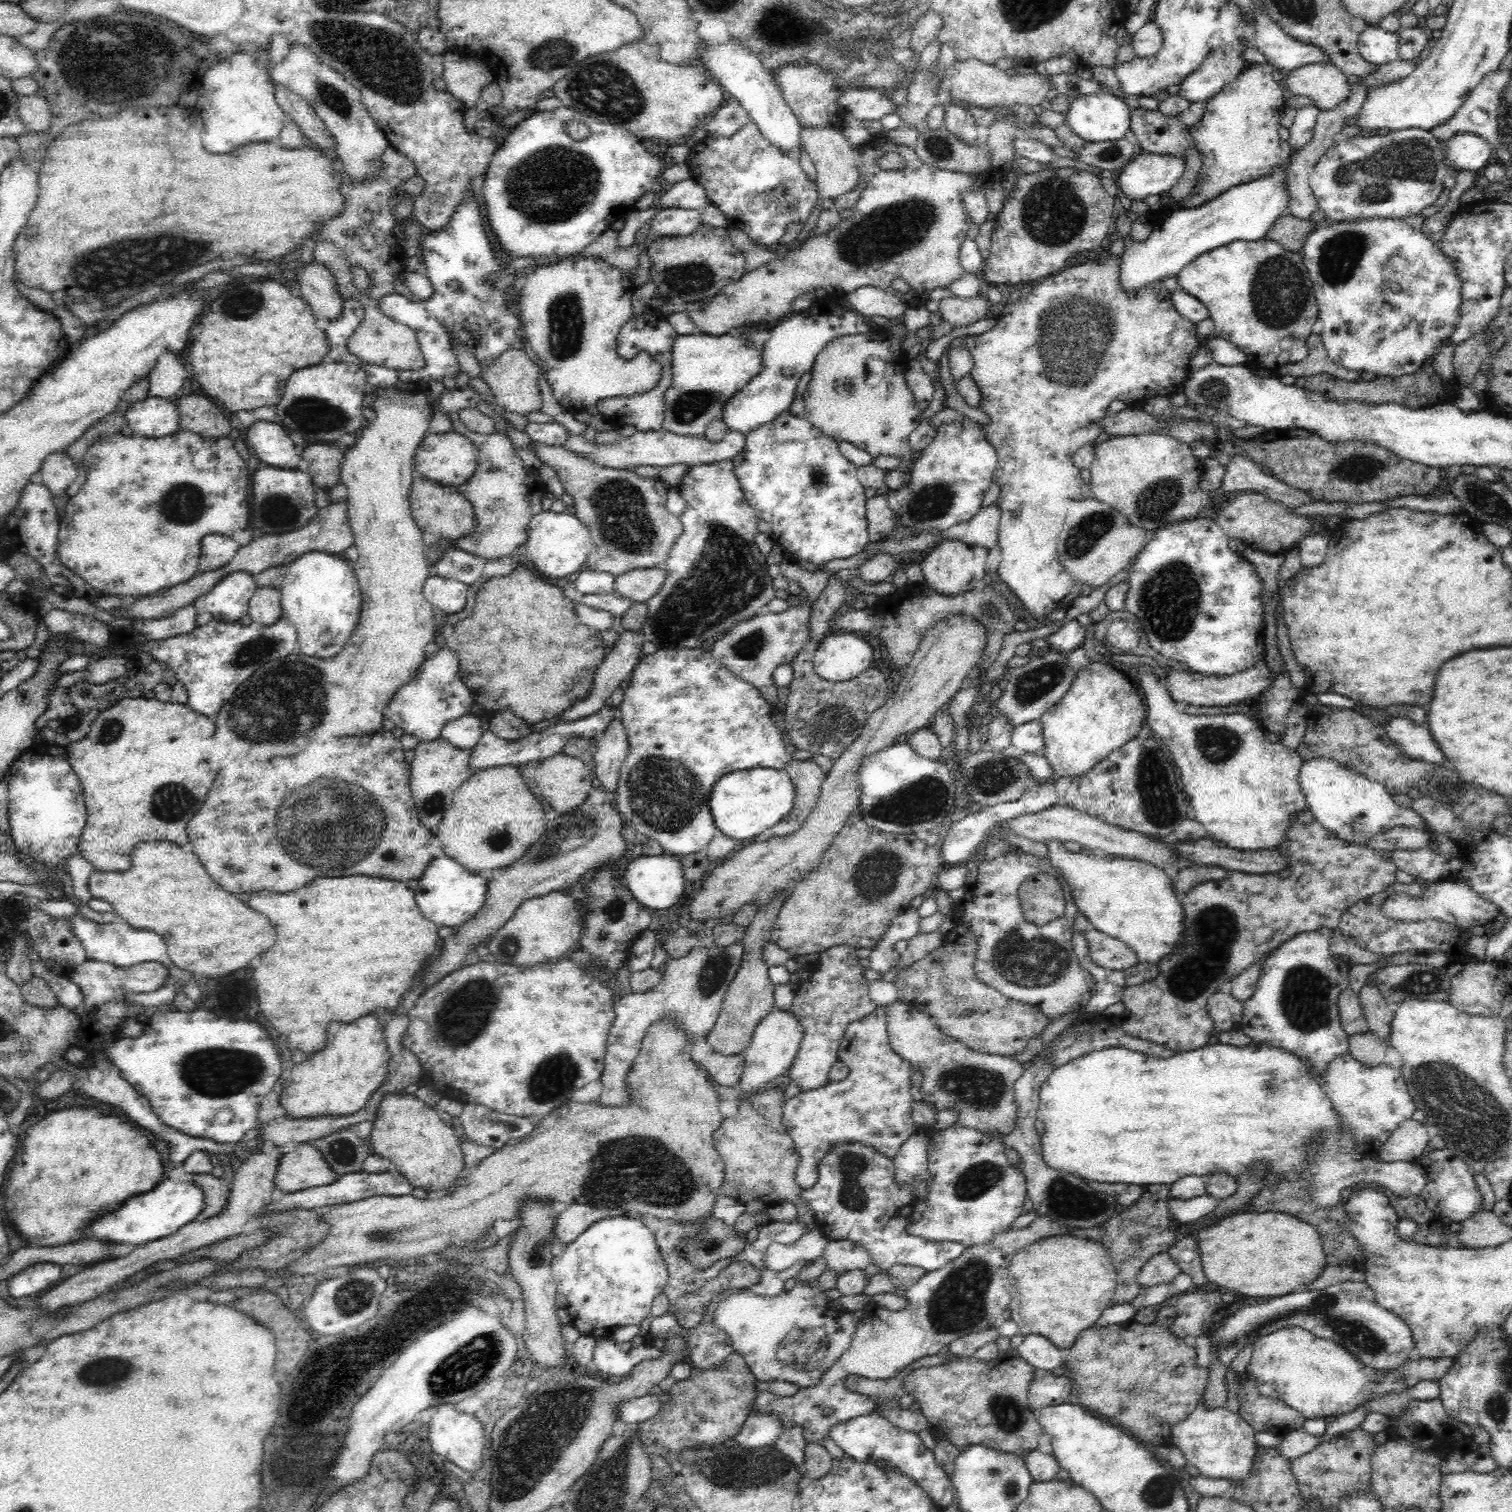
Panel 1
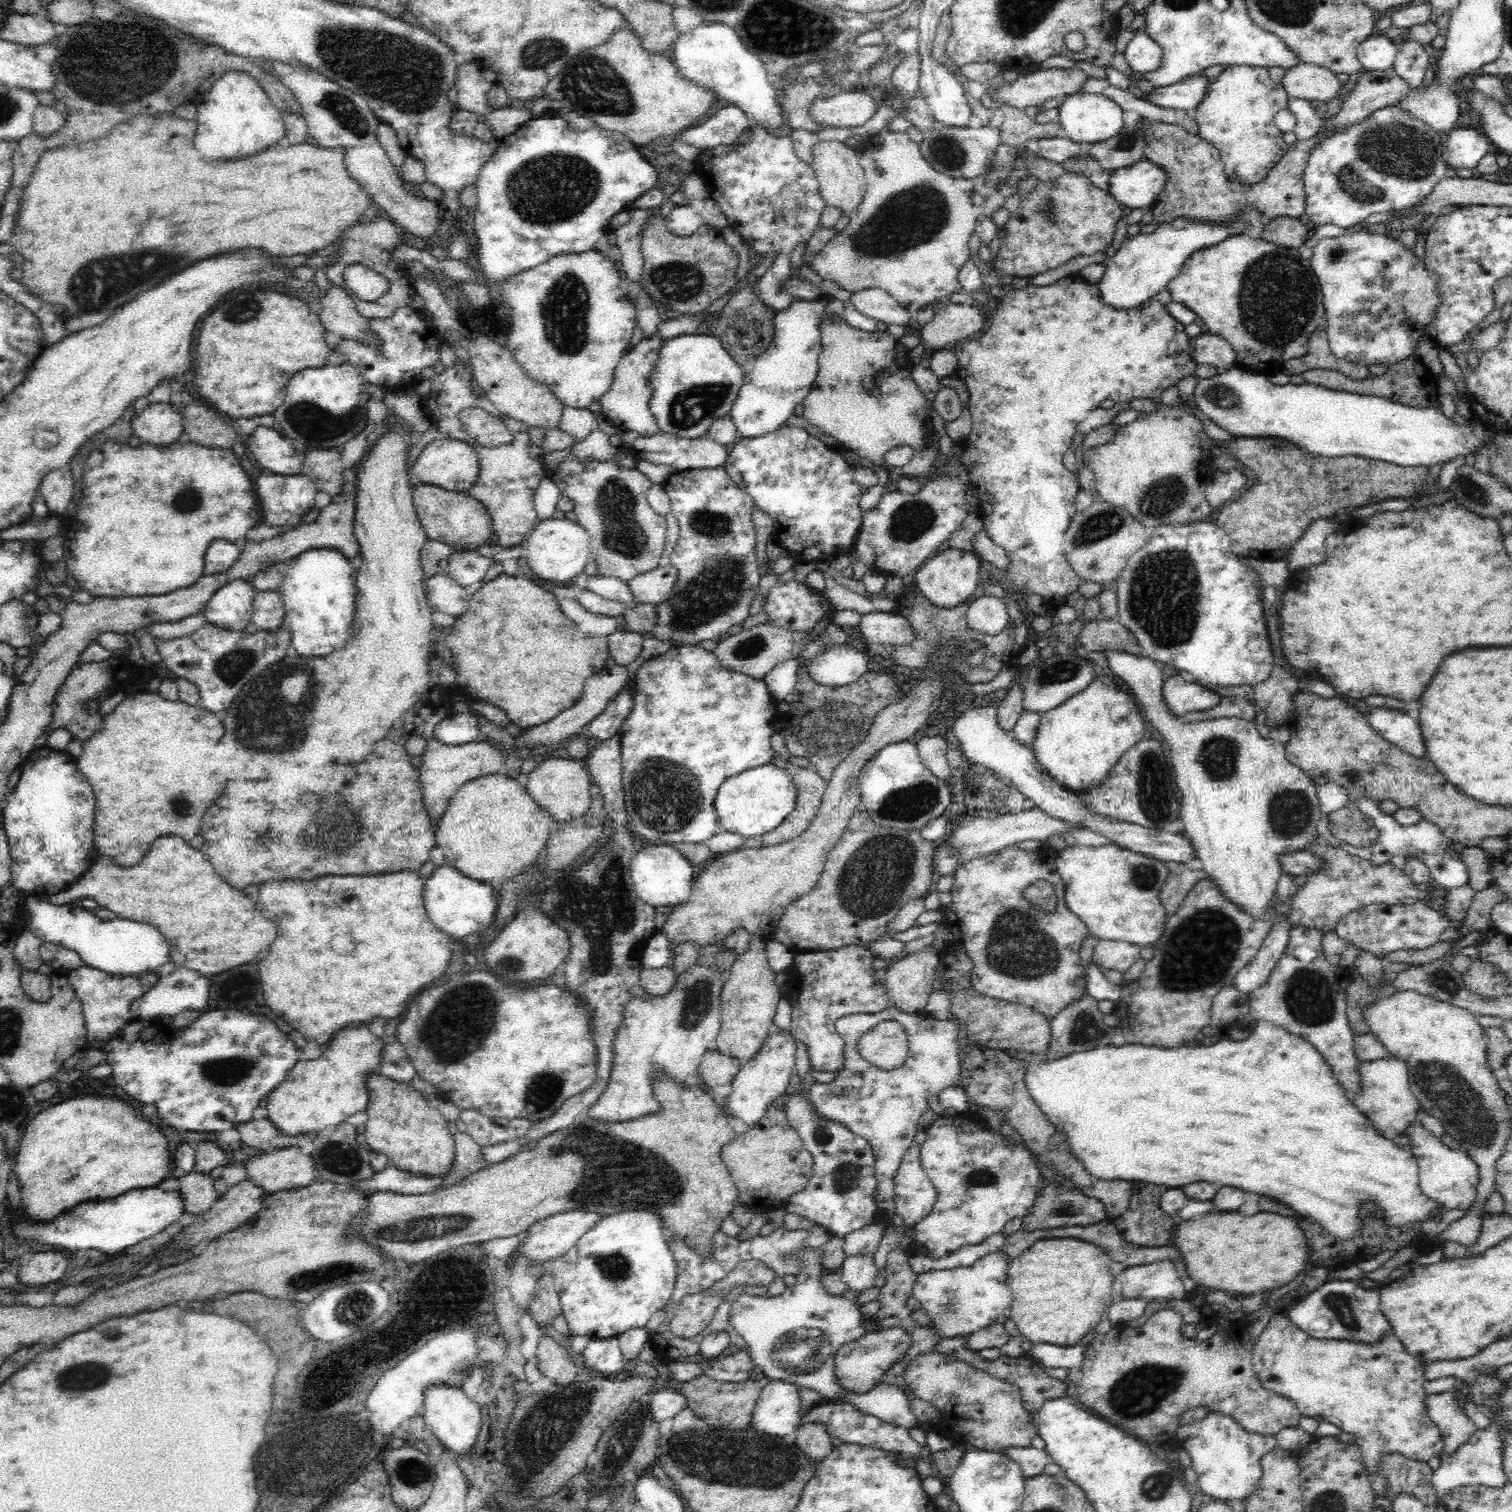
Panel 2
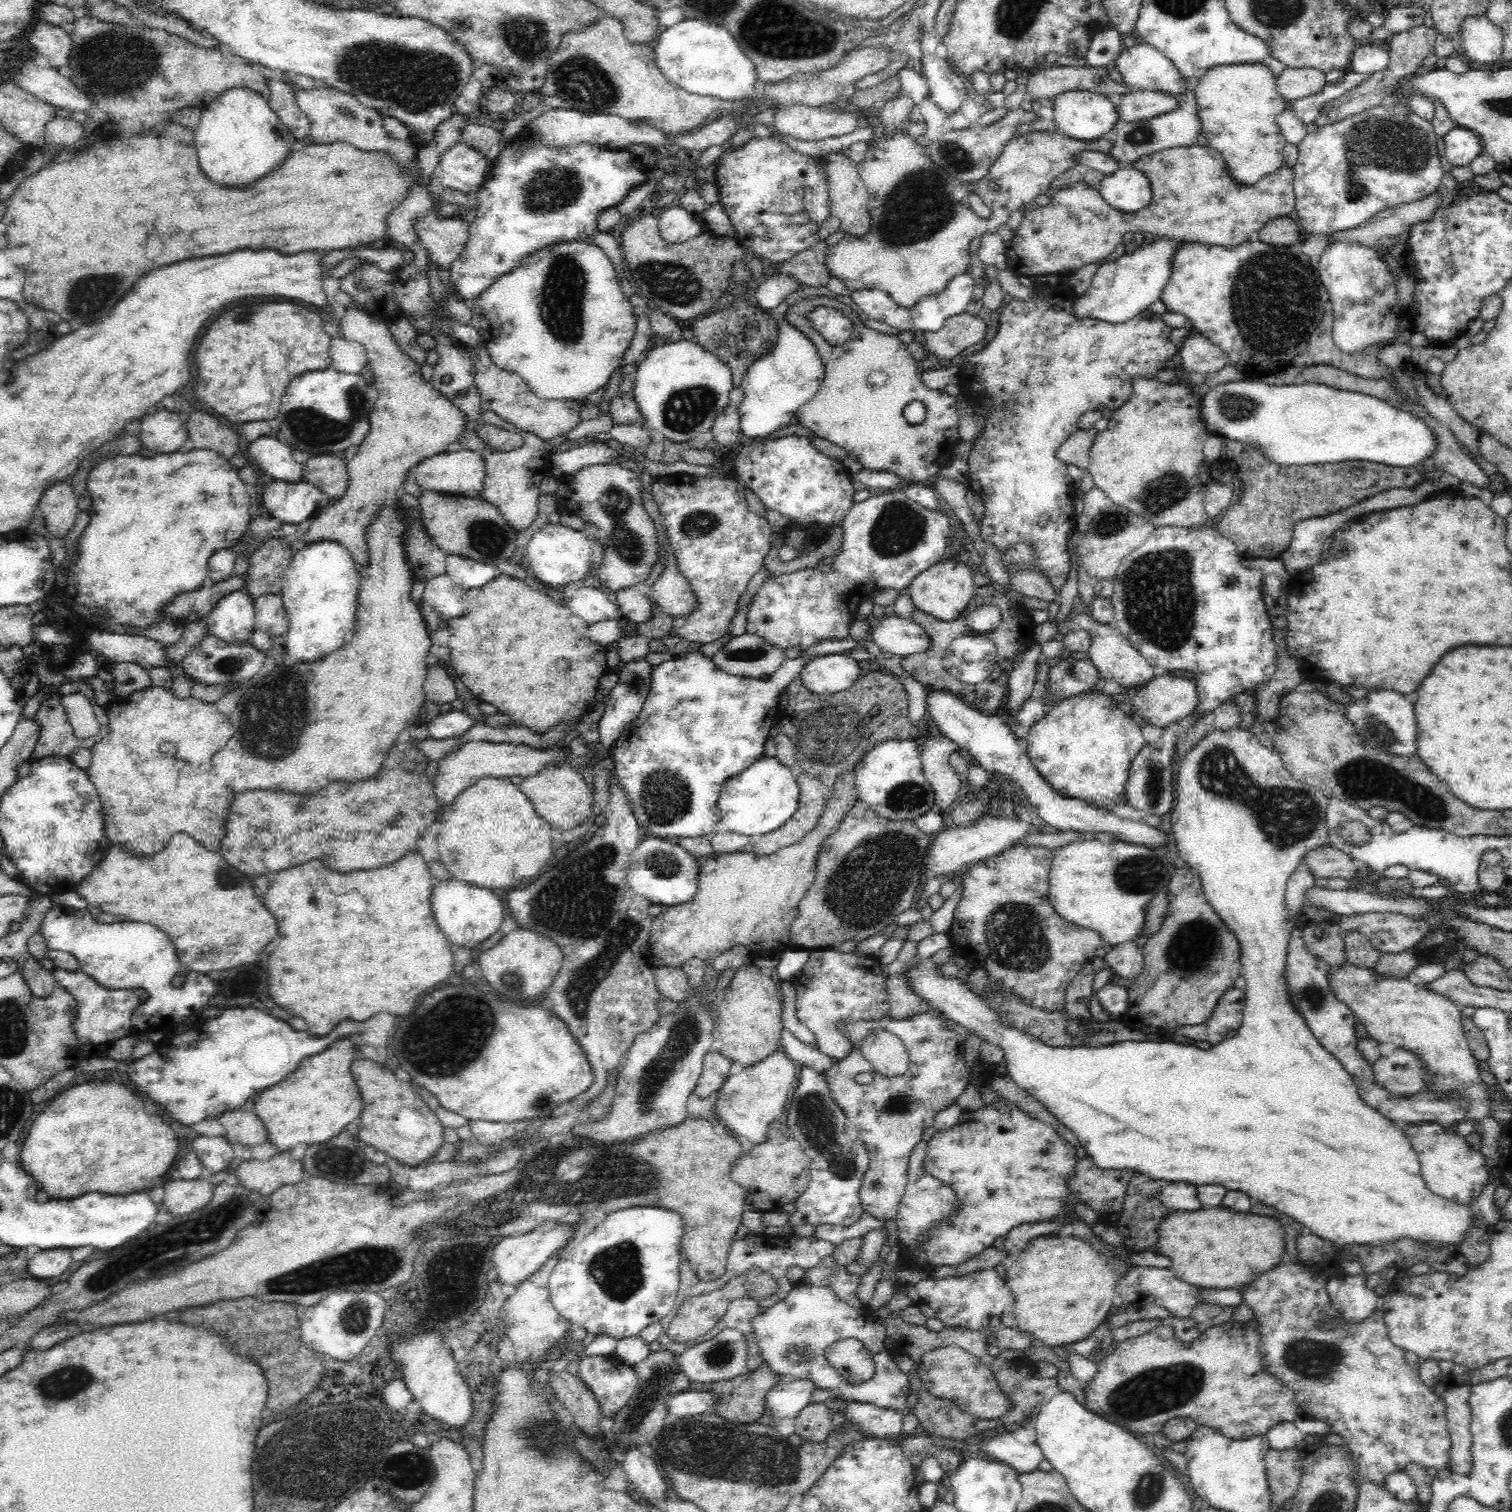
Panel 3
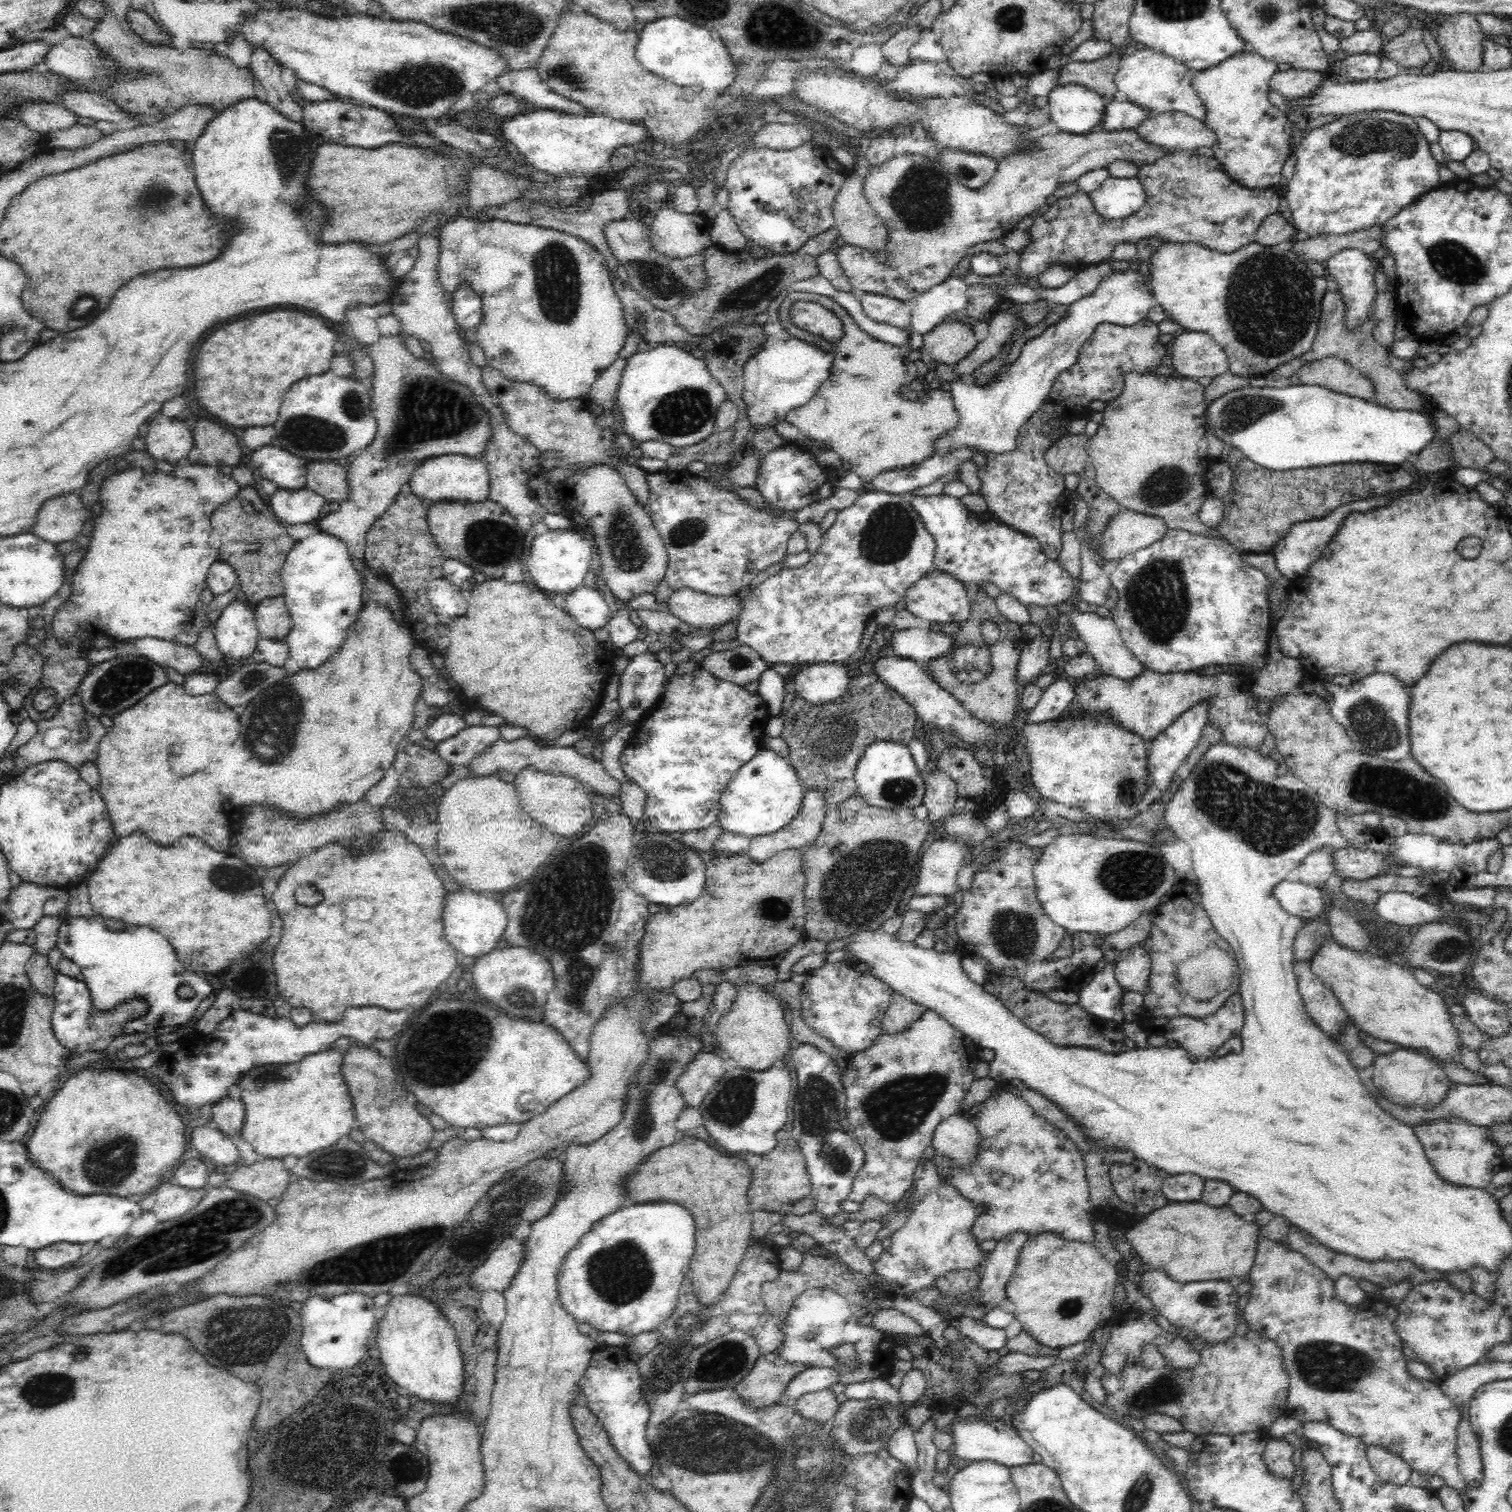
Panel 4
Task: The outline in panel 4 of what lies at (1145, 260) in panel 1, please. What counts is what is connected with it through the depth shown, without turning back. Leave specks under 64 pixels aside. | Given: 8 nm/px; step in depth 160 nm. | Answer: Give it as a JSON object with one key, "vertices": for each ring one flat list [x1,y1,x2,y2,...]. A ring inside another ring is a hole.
{"vertices":[[1127,270,1122,271,1122,274,1111,274,1100,282,1100,286,1090,296,1069,304,1058,324,1053,323,1040,336,1026,340,1019,356,993,382,986,385,964,380,951,383,949,391,955,401,956,412,959,412,959,423,947,435,935,440,934,456,920,465,880,473,874,478,872,486,877,491,901,496,932,485,945,476,959,476,959,467,972,460,975,451,983,454,1012,452,1016,449,1016,438,1024,424,1028,424,1034,413,1043,407,1060,372,1076,364,1081,345,1091,337,1099,324,1132,326,1147,318,1155,302,1146,282,1148,276,1142,272]]}

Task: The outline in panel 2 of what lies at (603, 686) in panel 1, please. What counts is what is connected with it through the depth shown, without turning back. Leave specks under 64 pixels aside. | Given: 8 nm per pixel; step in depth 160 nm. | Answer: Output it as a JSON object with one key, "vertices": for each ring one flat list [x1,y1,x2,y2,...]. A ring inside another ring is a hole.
{"vertices":[[610,662,603,669,600,669,592,678,586,680,584,686,584,696,580,698,580,702,563,710,557,714,552,720,546,721,544,724,539,724,527,729,522,729,519,735,513,737,515,746,525,746,527,748,534,748,539,746,547,747,548,745,558,745,564,739,570,738,576,733,586,728,589,722,592,722,613,700,618,692,628,683,628,668,622,665,616,665]]}

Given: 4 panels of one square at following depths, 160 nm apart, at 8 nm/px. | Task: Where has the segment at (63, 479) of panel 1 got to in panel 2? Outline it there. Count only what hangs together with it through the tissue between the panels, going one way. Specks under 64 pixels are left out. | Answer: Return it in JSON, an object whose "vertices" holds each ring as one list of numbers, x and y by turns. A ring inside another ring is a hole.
{"vertices":[[54,470,44,476,40,494,52,515,66,518,68,504,73,500,74,480,70,470]]}

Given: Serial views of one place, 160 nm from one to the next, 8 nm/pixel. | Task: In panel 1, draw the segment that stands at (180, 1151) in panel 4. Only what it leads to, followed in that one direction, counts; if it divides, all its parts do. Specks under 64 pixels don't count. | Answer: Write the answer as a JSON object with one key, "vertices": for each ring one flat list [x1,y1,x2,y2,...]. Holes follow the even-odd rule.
{"vertices":[[68,1108,54,1112,26,1130,18,1164,12,1166,10,1186,6,1188,6,1212,16,1230,32,1246,59,1246,82,1241,82,1230,100,1214,116,1210,128,1196,150,1192,162,1178,160,1154,150,1148,142,1130,132,1128,118,1116,102,1116,94,1108]]}

